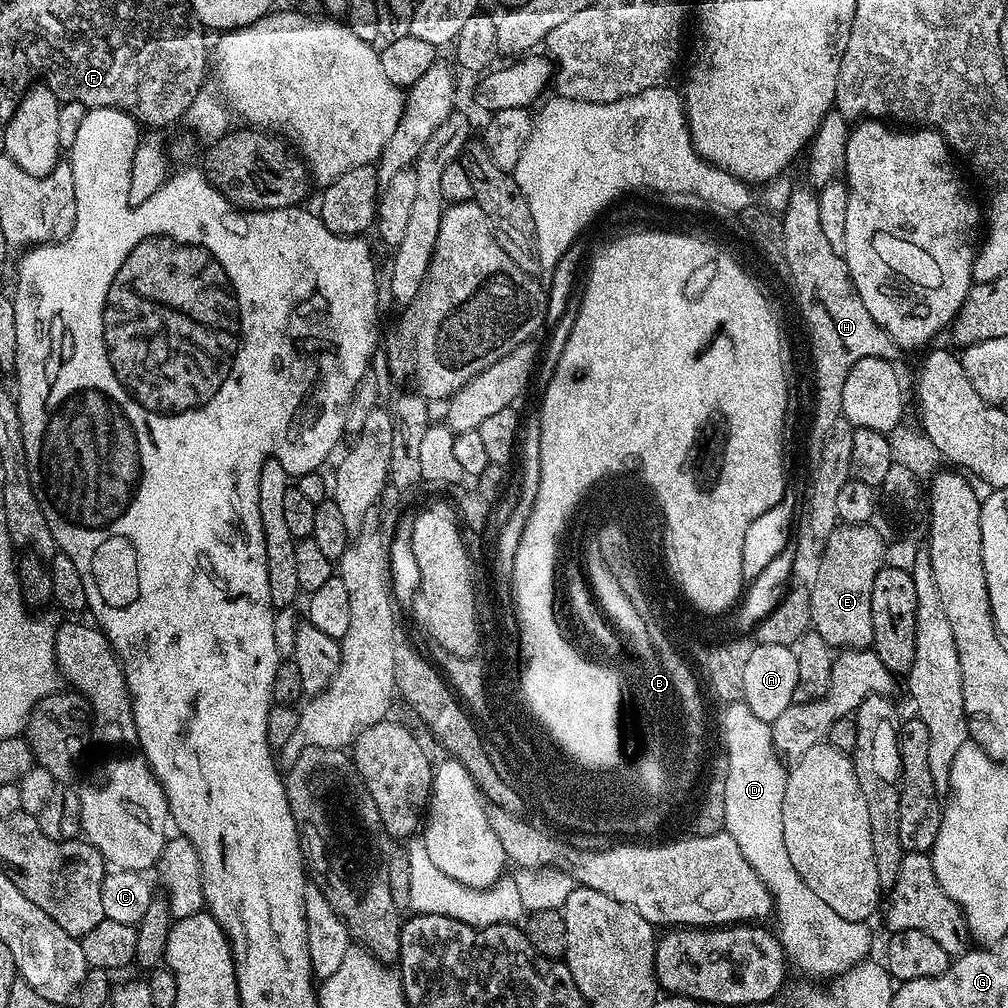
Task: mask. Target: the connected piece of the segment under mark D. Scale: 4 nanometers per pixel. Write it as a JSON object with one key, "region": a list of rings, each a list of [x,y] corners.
{"region":[[[743,700],[725,705],[722,720],[724,746],[728,768],[724,780],[724,802],[722,798],[721,817],[724,816],[723,829],[734,838],[746,862],[753,866],[754,872],[762,878],[773,898],[774,918],[778,922],[781,918],[792,920],[808,920],[808,908],[814,912],[826,907],[826,902],[818,898],[814,890],[806,882],[802,882],[794,866],[791,865],[790,854],[786,851],[786,838],[783,837],[782,803],[786,794],[788,781],[787,769],[783,761],[777,756],[773,746],[773,734],[769,721],[755,717],[747,703]]]}

